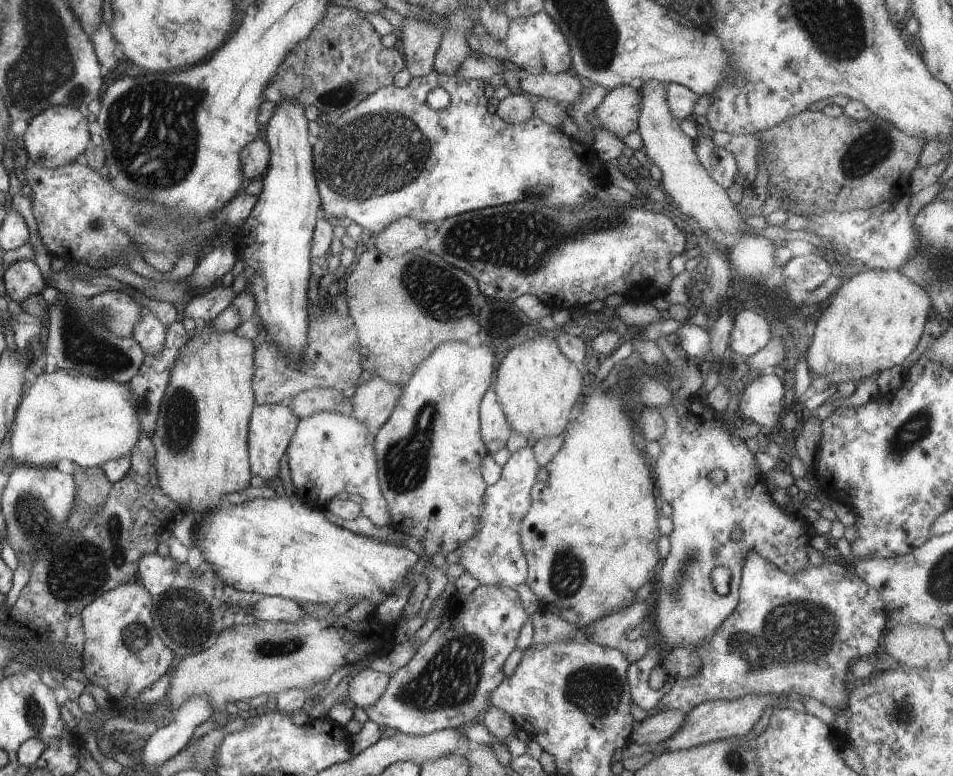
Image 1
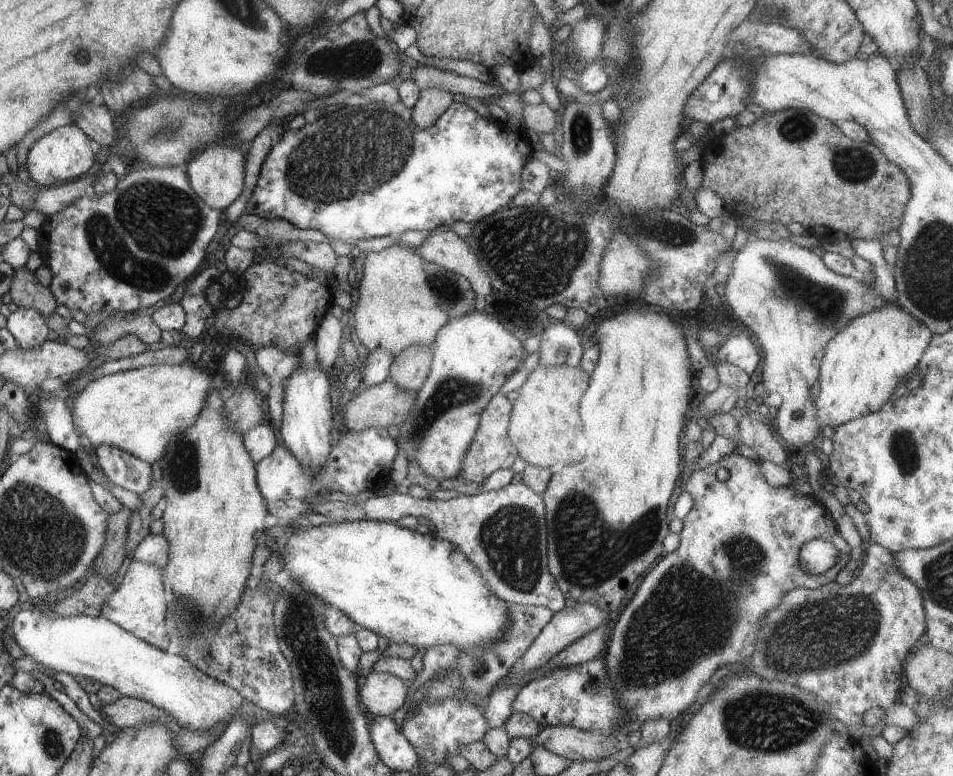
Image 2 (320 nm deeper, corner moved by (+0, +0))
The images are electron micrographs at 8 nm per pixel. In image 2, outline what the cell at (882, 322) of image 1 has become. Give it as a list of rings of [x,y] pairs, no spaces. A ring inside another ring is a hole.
[[[887,302],[884,308],[857,316],[837,333],[828,343],[820,363],[820,394],[815,398],[817,417],[821,424],[839,427],[859,416],[875,413],[890,400],[890,396],[900,384],[900,380],[910,376],[910,372],[923,357],[933,337],[933,332],[919,320],[910,316],[905,309]]]

